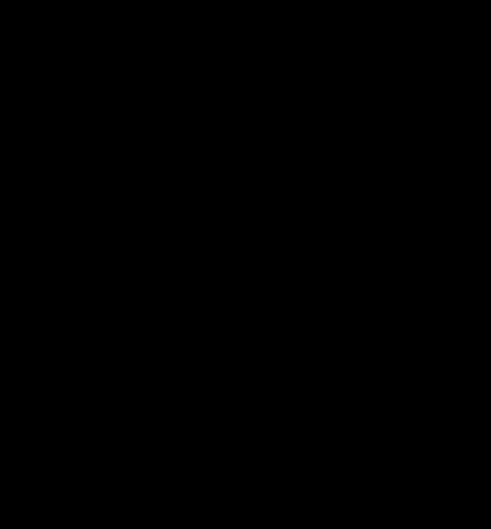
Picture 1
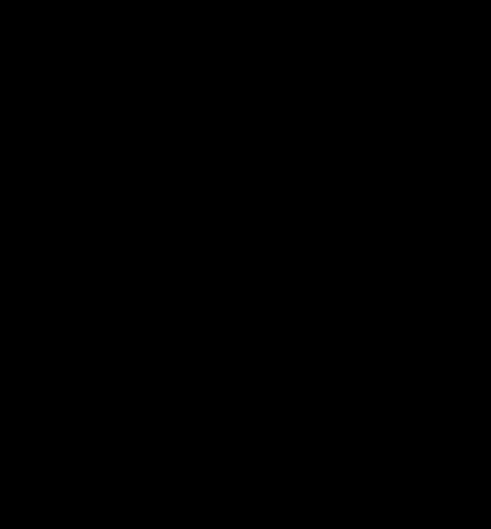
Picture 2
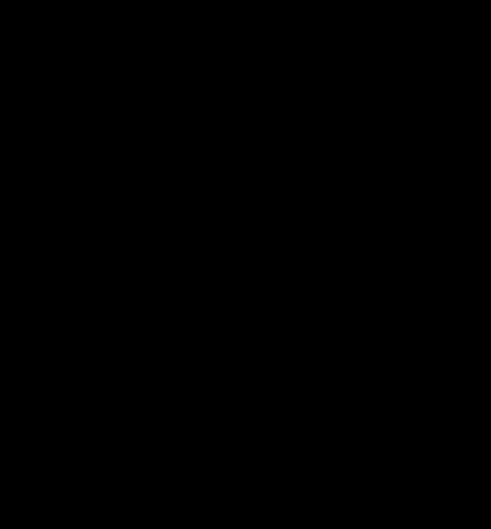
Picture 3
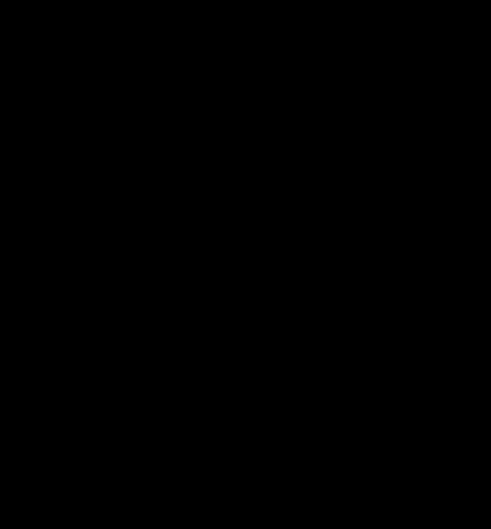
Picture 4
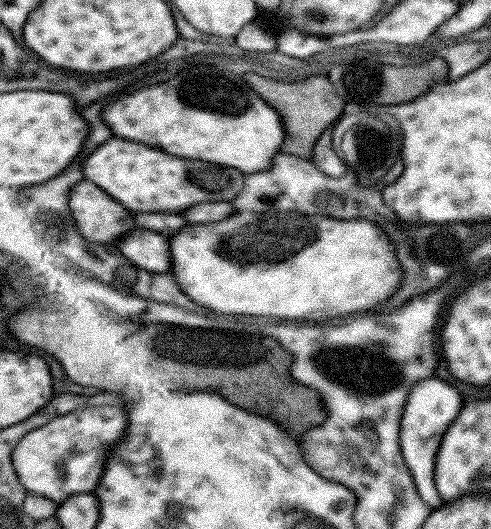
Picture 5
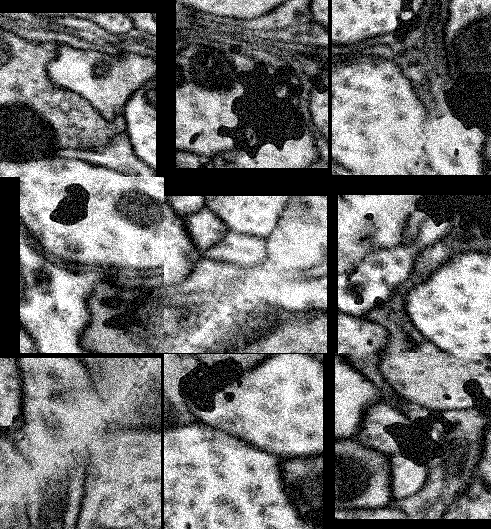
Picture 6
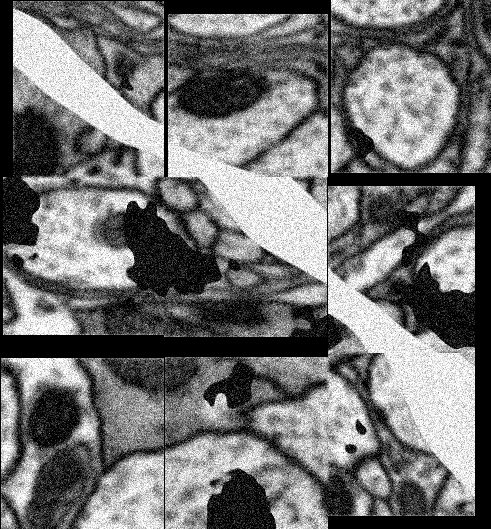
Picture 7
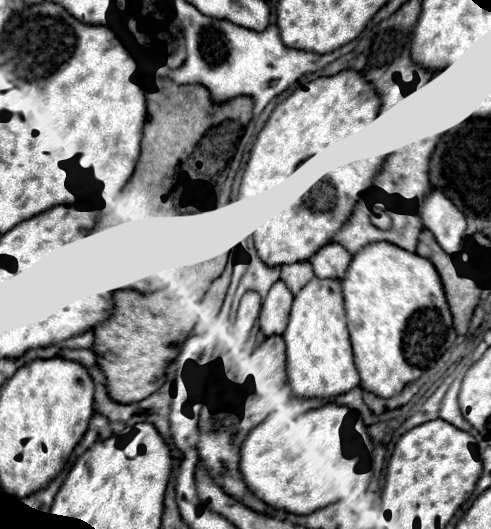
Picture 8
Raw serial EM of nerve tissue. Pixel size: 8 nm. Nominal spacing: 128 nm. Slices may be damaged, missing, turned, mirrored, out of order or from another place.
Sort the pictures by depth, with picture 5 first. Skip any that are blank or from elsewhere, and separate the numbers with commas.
5, 8, 7, 6

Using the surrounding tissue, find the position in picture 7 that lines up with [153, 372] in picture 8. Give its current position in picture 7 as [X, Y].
[349, 338]

